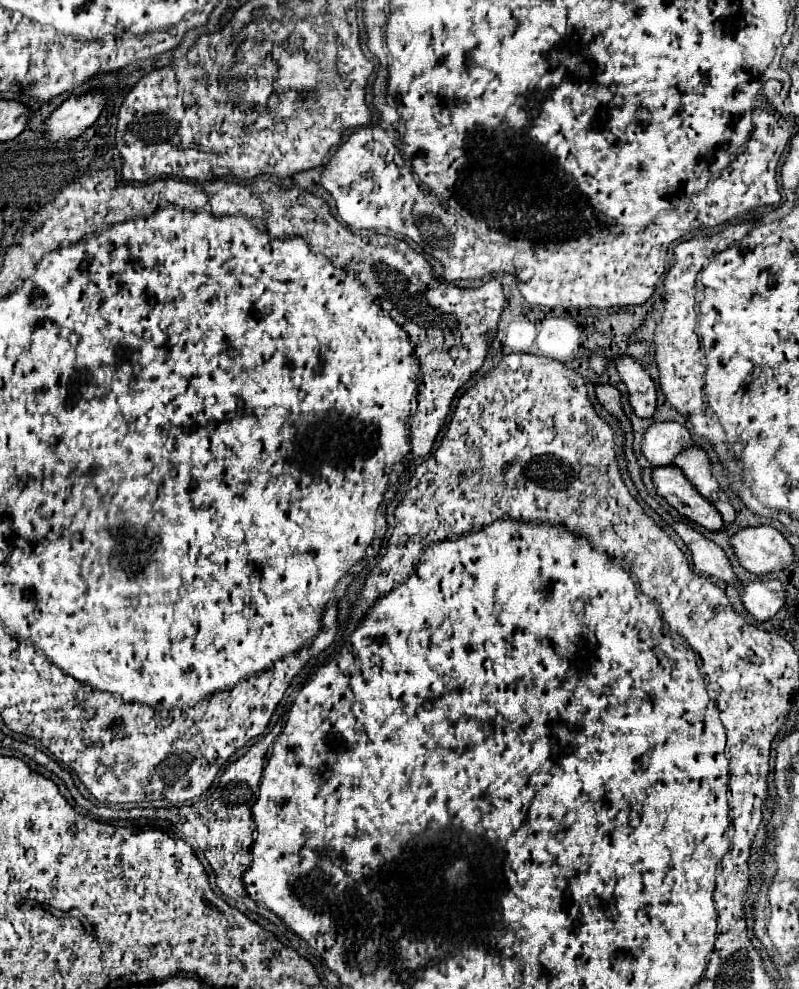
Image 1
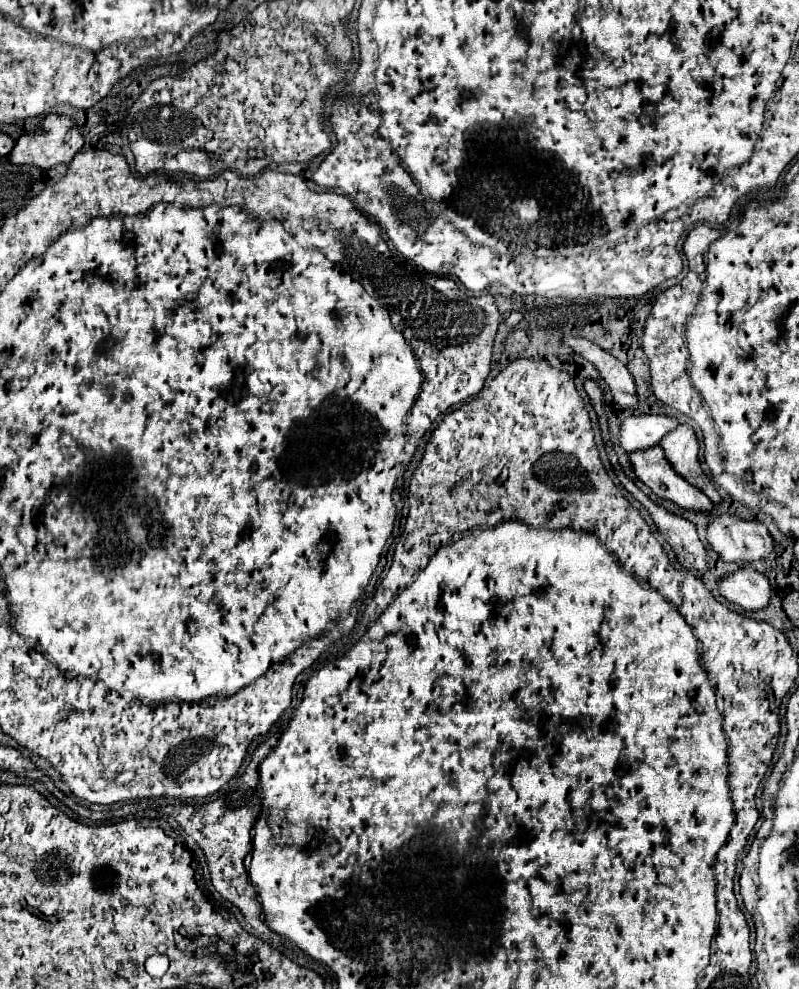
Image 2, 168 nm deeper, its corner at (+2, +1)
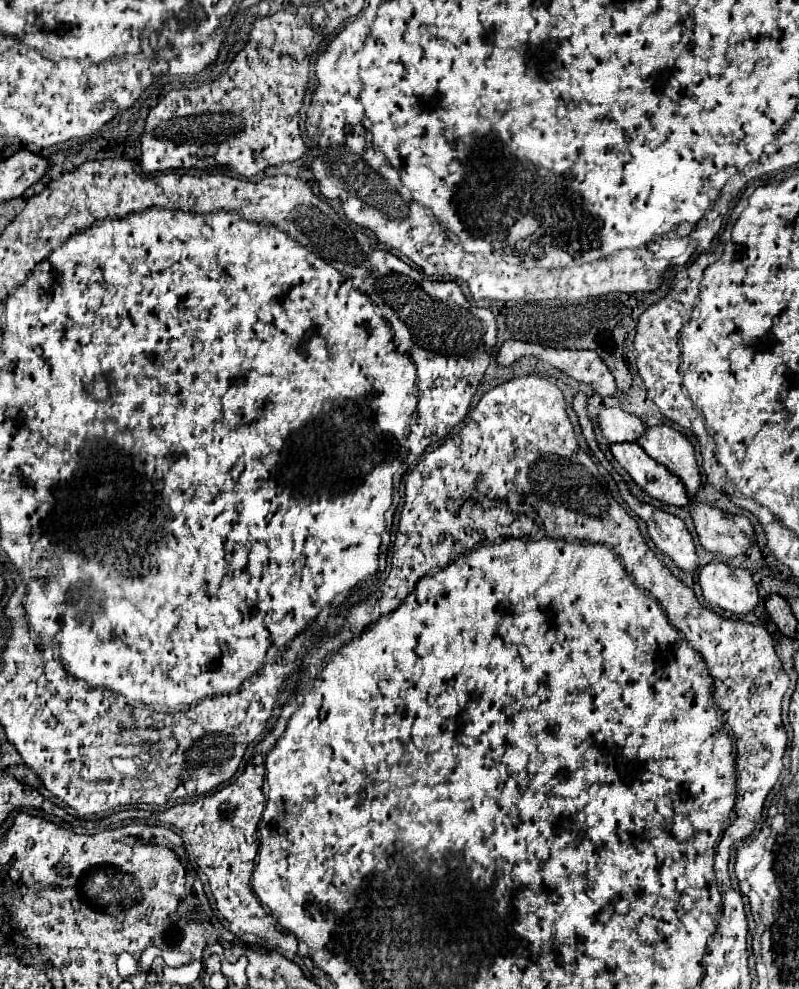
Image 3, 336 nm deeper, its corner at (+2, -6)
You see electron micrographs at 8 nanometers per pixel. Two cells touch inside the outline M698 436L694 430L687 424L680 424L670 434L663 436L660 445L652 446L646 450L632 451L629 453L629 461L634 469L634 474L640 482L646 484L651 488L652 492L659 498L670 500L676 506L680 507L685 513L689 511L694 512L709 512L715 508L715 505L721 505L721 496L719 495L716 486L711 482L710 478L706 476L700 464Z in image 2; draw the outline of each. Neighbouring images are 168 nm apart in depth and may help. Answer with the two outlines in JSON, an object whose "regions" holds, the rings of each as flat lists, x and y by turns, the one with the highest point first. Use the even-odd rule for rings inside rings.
{"regions":[[[680,424,670,434,663,436,660,446,677,474,691,486,701,490,714,504,721,505,721,496,716,486,701,467,697,437,689,425]],[[660,445,649,447,646,450,632,451,628,456,633,466,635,476,640,482,643,482,643,484,651,488,652,492,659,498,670,500,685,513,691,510,705,513,715,508,716,504,714,504,710,498,701,493,701,490,695,488,695,486,691,486,689,482,686,482,681,475,675,472,671,463,665,458,664,451]]]}

